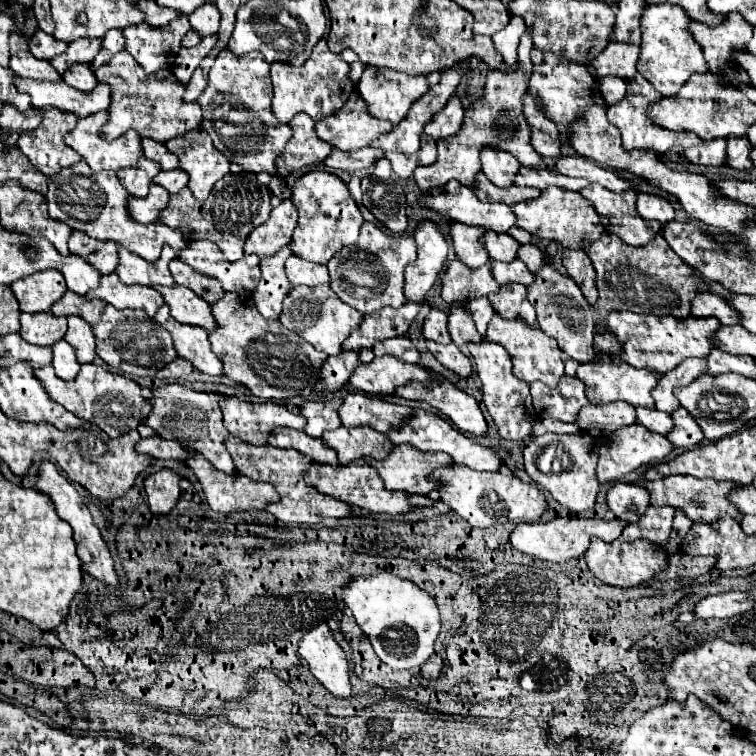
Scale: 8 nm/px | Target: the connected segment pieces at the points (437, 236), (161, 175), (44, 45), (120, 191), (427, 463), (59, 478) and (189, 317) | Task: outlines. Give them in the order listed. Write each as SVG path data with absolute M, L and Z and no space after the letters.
M430 220L418 224L414 232L414 240L418 248L418 258L414 264L406 268L404 296L406 302L424 302L426 292L434 286L438 272L444 266L448 246L438 226Z
M176 168L176 170L170 170L170 172L158 172L158 176L154 176L154 184L160 184L170 194L176 194L188 184L188 180L186 180L186 172Z
M38 30L32 38L30 38L30 52L40 58L40 60L52 60L54 56L66 52L68 44L58 44L58 40L54 40L50 34Z
M80 160L78 164L48 178L48 192L44 198L52 220L64 222L72 230L86 232L98 240L112 240L144 260L158 260L162 244L170 244L178 254L186 248L188 242L182 232L174 232L174 228L166 228L164 224L134 224L134 220L126 216L126 196L128 192L122 188L114 170L94 172L86 160Z
M400 444L394 448L394 452L390 452L390 456L386 456L386 460L382 462L374 462L368 460L370 464L374 464L374 468L378 468L378 474L384 480L384 486L390 490L404 490L408 494L422 494L428 496L432 490L438 490L442 484L438 484L438 480L432 480L430 474L432 470L440 468L440 466L450 466L452 458L444 452L422 452L410 444Z
M42 462L40 466L40 476L38 476L38 490L44 492L46 496L50 496L50 500L54 502L56 510L58 510L58 516L68 522L74 530L74 540L76 540L76 550L78 550L78 556L82 558L82 564L84 564L84 570L88 570L96 580L108 584L110 588L118 588L118 576L114 572L114 562L112 562L112 556L108 552L108 546L106 542L102 540L100 536L100 530L98 526L92 522L92 516L86 508L86 504L82 502L80 494L76 492L76 488L72 486L70 480L66 480L62 474L58 474L56 466L52 462Z
M178 284L174 286L156 286L156 290L162 294L164 302L170 306L170 314L174 320L182 324L192 324L210 330L214 326L214 318L210 316L210 304L198 300L190 288L182 288Z

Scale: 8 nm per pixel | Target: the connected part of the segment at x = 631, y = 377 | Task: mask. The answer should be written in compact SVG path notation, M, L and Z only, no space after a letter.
M596 356L588 364L580 364L576 370L576 378L584 382L586 386L586 398L590 404L608 404L608 402L628 402L632 406L644 406L654 408L654 398L650 390L656 384L656 376L652 372L642 372L636 368L630 368L628 364L620 362L616 356Z

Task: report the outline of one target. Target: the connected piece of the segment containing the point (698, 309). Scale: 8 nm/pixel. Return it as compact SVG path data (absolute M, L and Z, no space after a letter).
M698 292L692 300L692 308L690 308L692 316L698 318L716 318L720 324L724 326L732 326L738 320L738 314L726 304L726 300L722 296L716 294L708 294L708 292Z

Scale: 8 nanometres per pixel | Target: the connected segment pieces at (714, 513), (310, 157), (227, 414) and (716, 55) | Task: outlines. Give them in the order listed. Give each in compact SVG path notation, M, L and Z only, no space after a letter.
M670 476L670 478L662 478L656 482L644 482L646 490L650 492L650 504L652 506L672 506L682 510L694 524L714 524L724 516L730 516L734 520L742 520L742 512L728 500L728 494L734 488L740 488L742 484L734 484L734 482L716 482L710 478L694 478L694 476Z
M298 114L288 122L288 126L292 128L292 138L276 160L276 176L282 180L304 166L320 164L332 152L330 144L318 140L314 132L314 120L310 120L310 116Z
M222 396L220 404L224 412L224 426L232 436L244 440L246 444L266 446L270 432L280 426L296 430L306 428L304 416L296 410L290 410L282 402L250 404L242 402L240 398Z
M736 12L726 14L726 18L718 26L706 24L690 24L688 26L694 40L700 44L708 70L714 74L720 72L722 64L730 64L730 48L742 50L746 40L752 36L752 26L742 20Z

